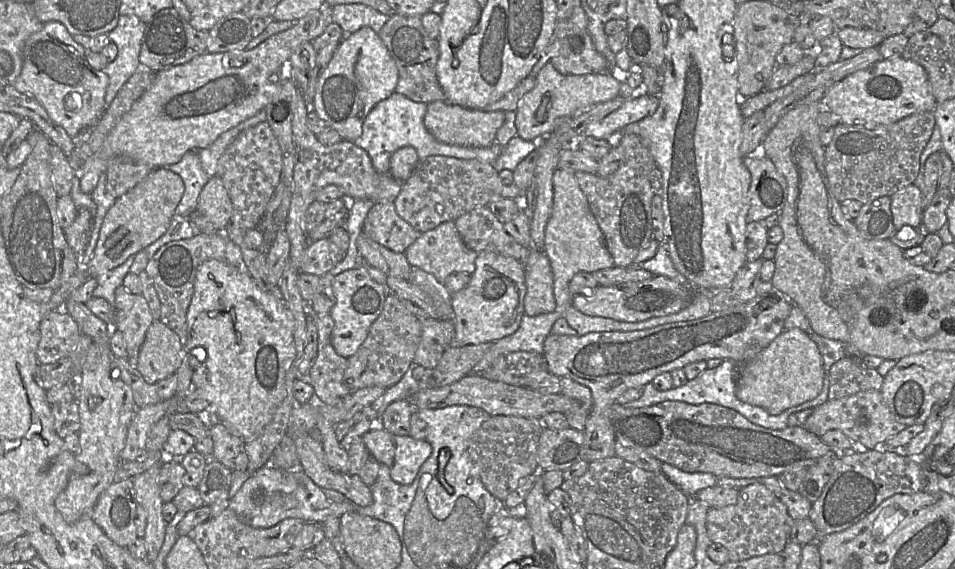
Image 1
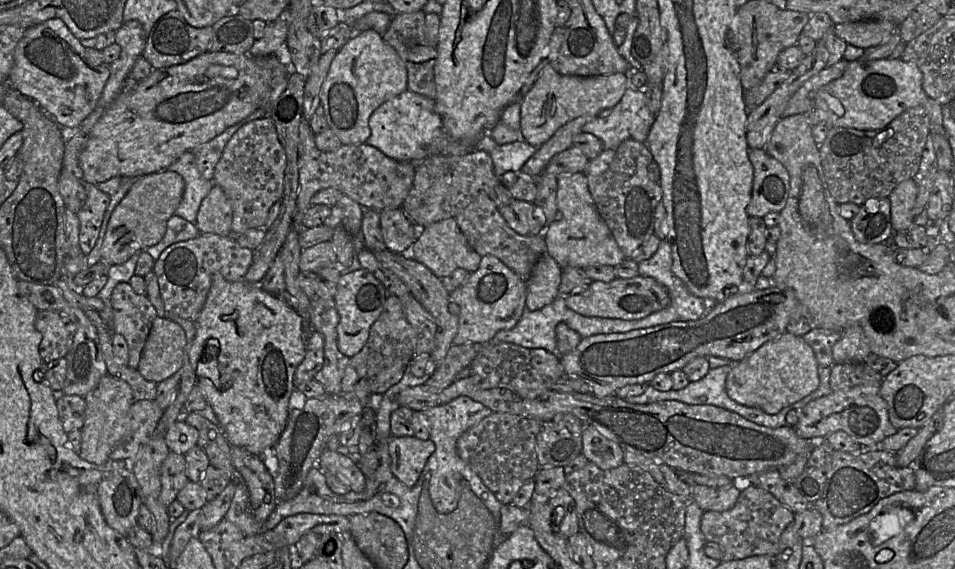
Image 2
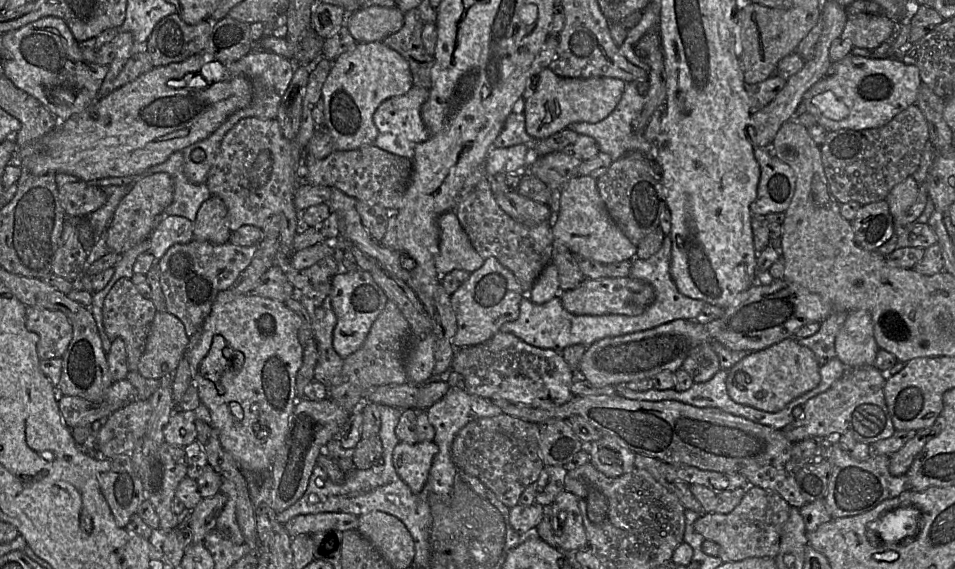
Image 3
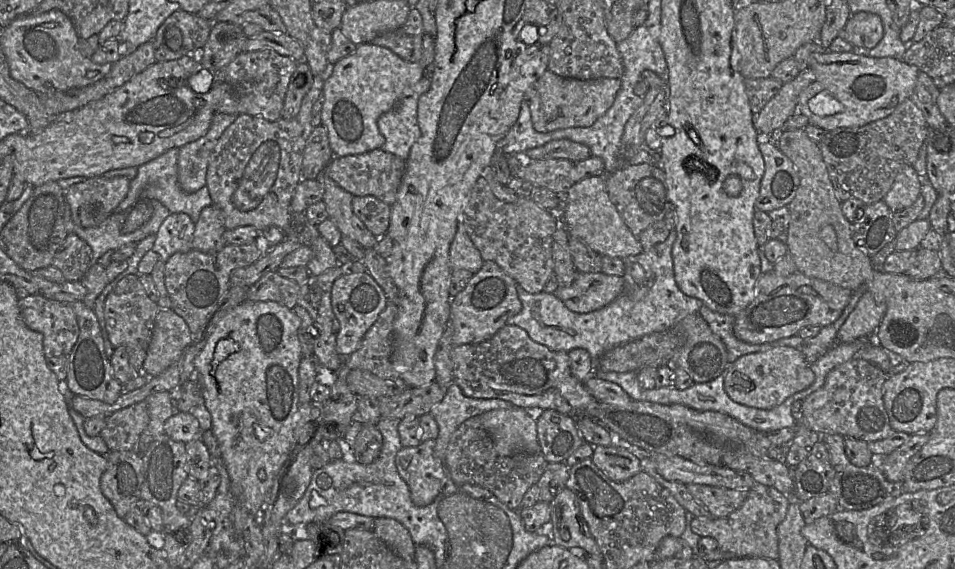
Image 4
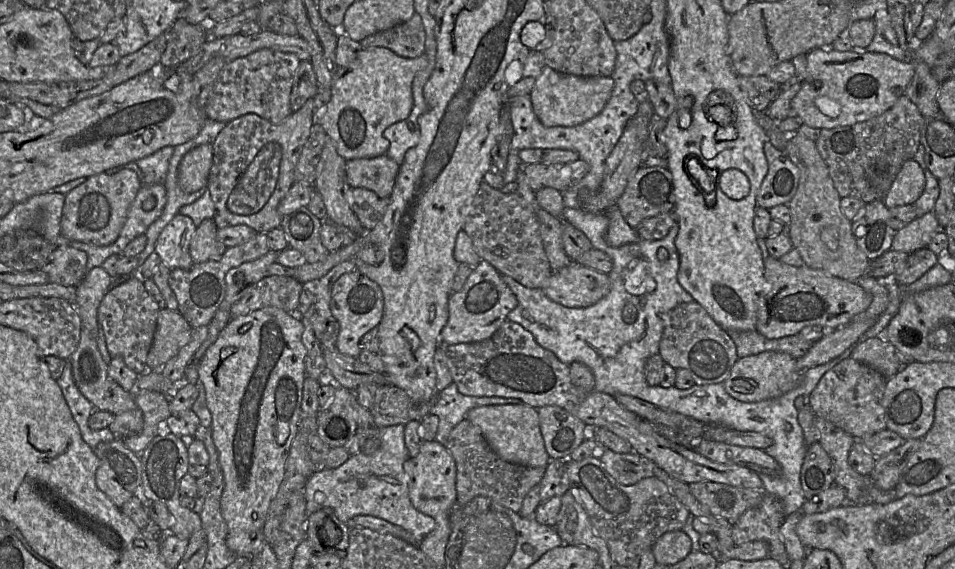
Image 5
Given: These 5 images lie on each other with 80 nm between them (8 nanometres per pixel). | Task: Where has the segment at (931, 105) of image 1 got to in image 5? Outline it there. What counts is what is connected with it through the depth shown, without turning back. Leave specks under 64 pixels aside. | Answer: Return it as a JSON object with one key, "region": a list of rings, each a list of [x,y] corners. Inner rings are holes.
{"region":[[[829,47],[813,49],[806,56],[806,75],[801,82],[798,93],[791,101],[791,108],[803,124],[819,129],[854,125],[882,114],[904,94],[915,71],[913,63],[899,61],[885,53],[866,52],[859,54],[852,50],[840,52]]]}

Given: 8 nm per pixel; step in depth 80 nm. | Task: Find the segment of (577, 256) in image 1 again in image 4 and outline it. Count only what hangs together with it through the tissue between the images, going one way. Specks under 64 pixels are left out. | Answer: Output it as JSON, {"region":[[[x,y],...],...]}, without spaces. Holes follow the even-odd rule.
{"region":[[[605,176],[585,178],[573,183],[562,196],[561,220],[569,237],[584,241],[601,256],[625,259],[643,251],[639,238],[633,235],[610,201]]]}

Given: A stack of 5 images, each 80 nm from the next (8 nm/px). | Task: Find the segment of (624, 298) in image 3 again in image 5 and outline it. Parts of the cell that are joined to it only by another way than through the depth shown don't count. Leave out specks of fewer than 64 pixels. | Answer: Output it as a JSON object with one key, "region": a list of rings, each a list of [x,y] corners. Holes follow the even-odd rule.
{"region":[[[571,262],[553,271],[540,288],[552,301],[569,308],[585,308],[610,290],[608,274]]]}

